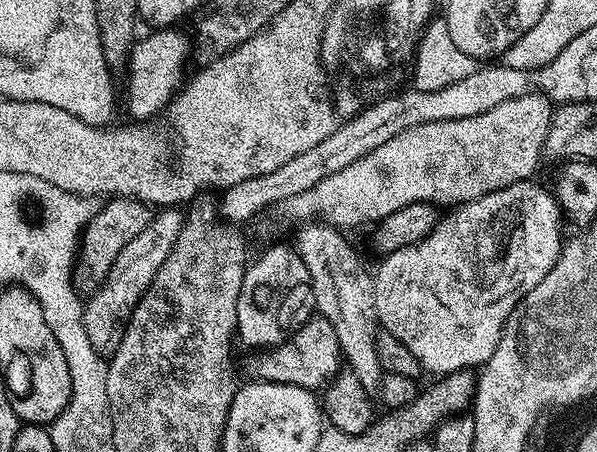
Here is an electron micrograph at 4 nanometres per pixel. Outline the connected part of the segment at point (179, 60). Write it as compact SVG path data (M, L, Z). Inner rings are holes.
M173 27L155 29L149 33L134 44L127 64L129 78L125 81L125 105L133 119L149 119L152 113L160 109L162 112L186 76L185 63L189 55L186 35Z

